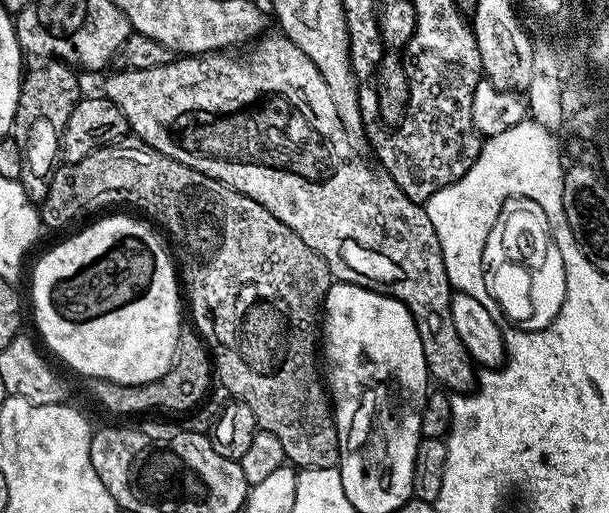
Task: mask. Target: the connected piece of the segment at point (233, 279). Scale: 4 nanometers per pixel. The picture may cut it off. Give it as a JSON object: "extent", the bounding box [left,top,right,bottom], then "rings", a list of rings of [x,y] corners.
{"extent":[41,146,339,470],"rings":[[[112,146],[110,148],[99,148],[93,154],[89,154],[85,158],[81,158],[81,162],[73,162],[72,164],[68,164],[66,162],[60,163],[58,167],[56,167],[53,172],[53,182],[49,186],[49,190],[47,191],[47,197],[41,201],[41,224],[44,229],[47,228],[63,228],[66,224],[71,224],[74,222],[78,216],[87,216],[90,217],[92,214],[102,213],[104,210],[102,208],[107,208],[110,204],[128,204],[131,208],[140,208],[143,212],[148,212],[149,215],[152,216],[150,219],[154,221],[156,225],[160,224],[161,227],[164,228],[165,231],[171,235],[171,240],[176,244],[174,255],[177,257],[177,268],[181,273],[181,284],[185,289],[185,300],[191,303],[191,316],[195,321],[193,321],[194,327],[197,329],[200,336],[203,337],[212,357],[213,357],[213,372],[217,377],[218,383],[227,391],[228,397],[234,398],[238,403],[244,404],[245,406],[249,406],[249,410],[253,410],[253,414],[255,415],[255,423],[258,425],[260,429],[264,432],[268,432],[269,434],[273,434],[275,437],[279,439],[281,442],[281,450],[285,450],[285,454],[287,455],[287,460],[290,461],[292,465],[296,469],[302,470],[305,468],[333,468],[336,467],[339,463],[339,431],[337,430],[337,426],[335,425],[335,417],[333,415],[333,404],[329,399],[328,389],[325,387],[324,377],[321,375],[321,368],[315,365],[315,356],[317,360],[317,337],[321,332],[321,309],[323,307],[323,299],[327,297],[327,291],[331,288],[333,283],[333,277],[331,275],[331,271],[329,270],[329,266],[319,257],[317,253],[312,250],[309,246],[305,246],[305,242],[301,242],[301,238],[297,238],[297,234],[293,234],[293,230],[289,230],[289,226],[285,226],[285,222],[281,222],[277,218],[273,218],[273,214],[269,214],[269,210],[265,210],[265,206],[261,206],[257,202],[253,202],[253,198],[249,198],[248,196],[243,196],[237,190],[233,190],[229,186],[225,186],[219,180],[214,180],[213,178],[209,178],[205,174],[201,174],[201,170],[193,170],[193,166],[185,166],[181,162],[177,162],[173,158],[169,158],[165,154],[161,154],[157,150],[153,150],[152,148],[148,148],[146,146],[135,146],[139,148],[123,148],[124,146]]]}

